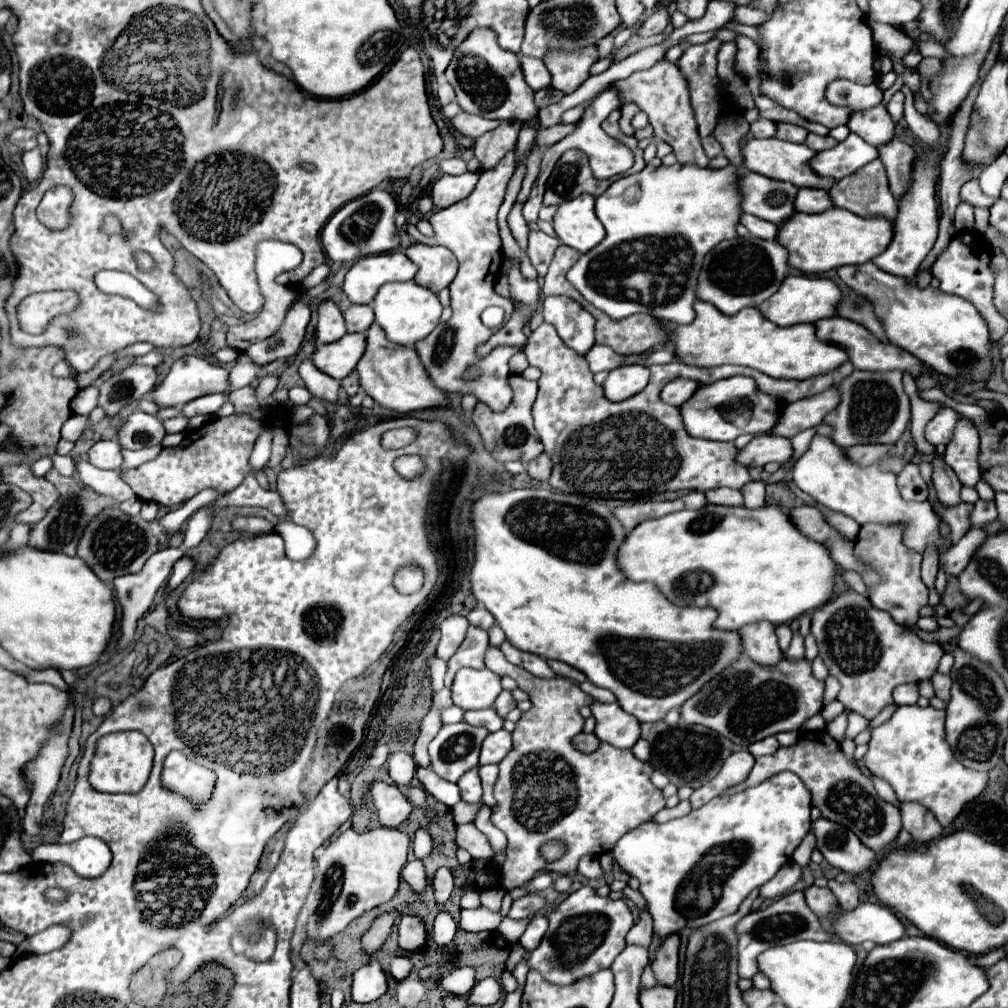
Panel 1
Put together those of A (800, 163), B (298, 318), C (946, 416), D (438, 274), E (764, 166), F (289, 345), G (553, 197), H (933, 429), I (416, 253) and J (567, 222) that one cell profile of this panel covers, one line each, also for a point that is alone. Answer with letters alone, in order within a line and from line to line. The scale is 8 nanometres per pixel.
A E
B F
C H
D I
G
J

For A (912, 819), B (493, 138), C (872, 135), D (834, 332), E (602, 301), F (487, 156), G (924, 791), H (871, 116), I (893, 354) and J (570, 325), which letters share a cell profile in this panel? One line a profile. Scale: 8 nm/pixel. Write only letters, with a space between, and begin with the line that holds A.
A
B F
C H
D I
E
G
J

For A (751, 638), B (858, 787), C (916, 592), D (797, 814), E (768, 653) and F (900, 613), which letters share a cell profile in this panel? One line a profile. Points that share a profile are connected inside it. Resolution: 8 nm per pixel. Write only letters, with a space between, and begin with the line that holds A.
A E
B
C F
D

